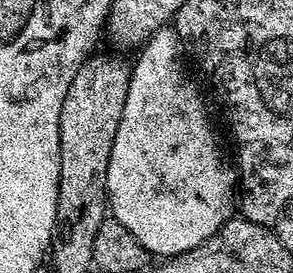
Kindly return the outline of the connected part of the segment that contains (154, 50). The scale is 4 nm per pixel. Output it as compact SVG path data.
M173 28L157 30L144 46L140 47L137 63L132 63L129 72L129 87L127 88L127 104L123 104L123 120L119 120L119 132L115 132L115 144L111 148L111 164L107 168L107 206L110 211L117 217L119 224L123 224L123 228L127 228L127 232L131 232L131 236L135 236L135 240L149 251L150 255L172 256L174 254L182 254L191 248L195 248L199 244L203 244L203 240L207 240L207 236L215 233L223 223L229 221L235 214L235 194L229 191L229 181L234 181L235 170L232 165L225 163L225 158L221 155L221 146L217 143L217 134L209 127L209 110L205 107L205 102L201 99L201 94L197 91L197 86L191 79L185 75L185 66L181 63L181 54L183 58L183 50L178 45L179 39L177 31Z

